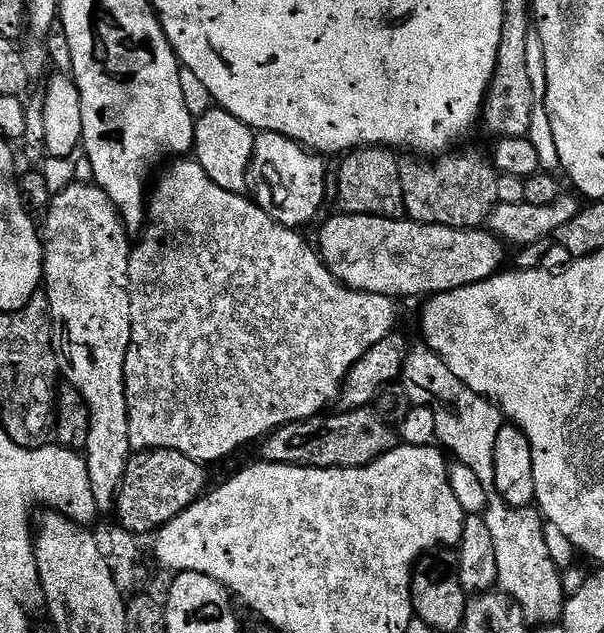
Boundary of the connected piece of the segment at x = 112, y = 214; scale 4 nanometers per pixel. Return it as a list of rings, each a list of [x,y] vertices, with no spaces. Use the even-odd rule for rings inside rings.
[[[74,183],[67,186],[63,192],[53,194],[53,199],[49,202],[49,216],[43,222],[43,244],[45,247],[43,291],[49,296],[51,319],[53,320],[53,348],[57,350],[59,373],[68,384],[75,387],[75,391],[79,391],[79,395],[83,395],[83,399],[87,403],[87,411],[91,415],[91,435],[87,435],[87,447],[83,451],[83,456],[87,463],[87,473],[91,479],[91,493],[95,495],[98,514],[112,514],[123,483],[123,475],[127,471],[127,463],[134,452],[129,438],[129,416],[127,415],[127,401],[125,399],[125,364],[127,363],[127,351],[131,343],[131,295],[129,294],[131,237],[121,221],[120,213],[111,203],[111,199],[107,199],[107,195],[96,183]]]

